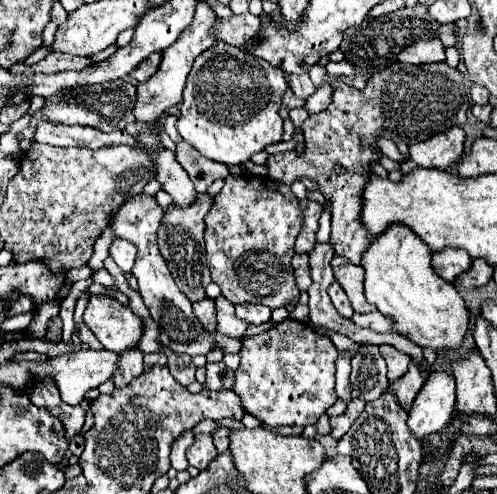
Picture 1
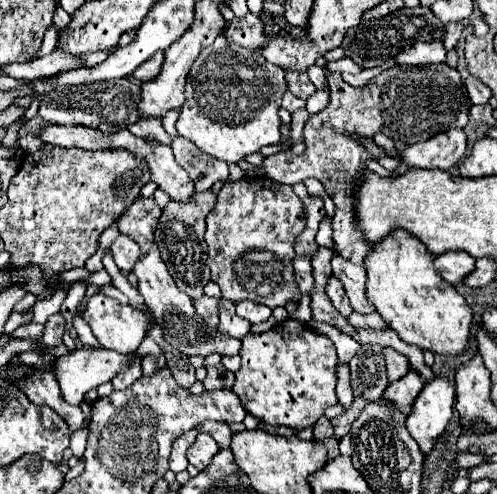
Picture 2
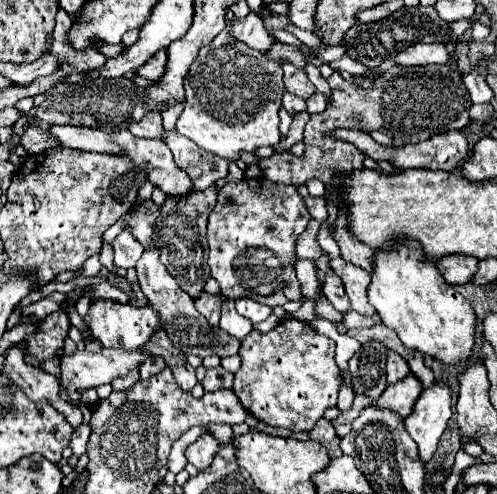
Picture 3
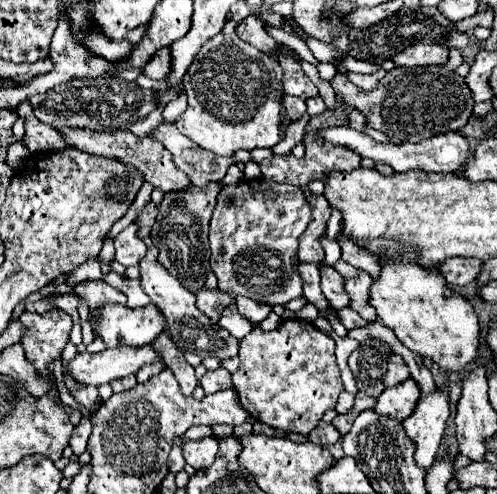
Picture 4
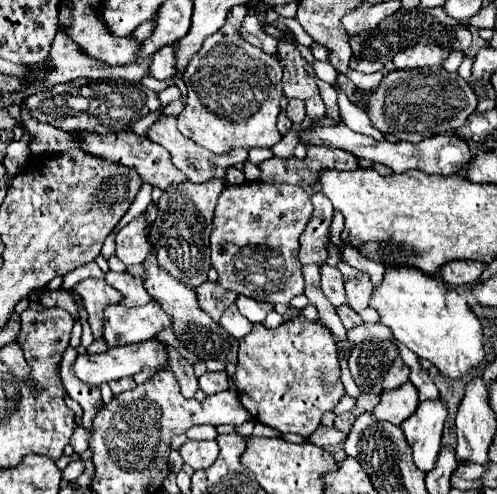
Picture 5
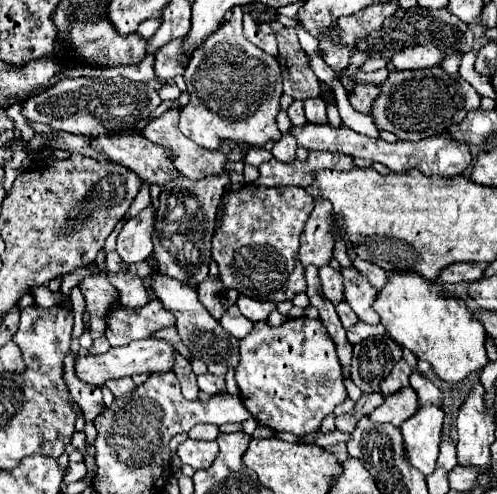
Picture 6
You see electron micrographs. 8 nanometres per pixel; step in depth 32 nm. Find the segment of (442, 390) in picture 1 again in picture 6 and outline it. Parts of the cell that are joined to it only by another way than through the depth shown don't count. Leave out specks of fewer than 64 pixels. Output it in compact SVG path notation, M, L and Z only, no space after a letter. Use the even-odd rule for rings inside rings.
M424 406L400 426L408 462L424 476L430 476L434 472L442 422L444 422L444 412L440 408Z

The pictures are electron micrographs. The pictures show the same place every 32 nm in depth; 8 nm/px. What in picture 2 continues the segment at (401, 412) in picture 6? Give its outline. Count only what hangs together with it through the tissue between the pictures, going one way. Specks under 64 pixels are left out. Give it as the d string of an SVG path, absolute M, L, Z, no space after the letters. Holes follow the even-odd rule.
M410 370L402 380L396 380L386 388L386 392L382 396L382 402L392 404L398 412L408 416L416 396L420 394L422 388L424 388L424 380L414 370Z

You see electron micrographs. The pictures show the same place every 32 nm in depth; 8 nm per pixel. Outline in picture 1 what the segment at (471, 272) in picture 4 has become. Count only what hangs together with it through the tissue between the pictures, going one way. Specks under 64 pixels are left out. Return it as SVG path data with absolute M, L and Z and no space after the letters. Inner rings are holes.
M450 248L450 250L440 250L432 254L432 266L434 270L446 280L446 282L456 282L456 278L470 270L472 266L472 258L468 256L468 252L464 252L462 248Z

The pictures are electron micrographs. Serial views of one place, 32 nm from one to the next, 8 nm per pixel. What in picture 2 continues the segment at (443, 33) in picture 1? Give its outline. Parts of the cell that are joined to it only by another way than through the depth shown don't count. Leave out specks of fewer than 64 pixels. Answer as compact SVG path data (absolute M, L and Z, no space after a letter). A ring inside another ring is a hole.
M451 22L445 25L442 42L447 51L456 47L463 29L464 26L459 22Z

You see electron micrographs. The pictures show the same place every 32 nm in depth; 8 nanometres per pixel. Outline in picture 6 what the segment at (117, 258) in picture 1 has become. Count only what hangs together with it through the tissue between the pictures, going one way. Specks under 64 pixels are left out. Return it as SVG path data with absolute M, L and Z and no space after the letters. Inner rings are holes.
M150 202L138 216L130 218L122 232L118 234L116 252L122 256L126 264L136 264L146 260L152 254L152 236L154 236L154 222L156 222L156 208Z

